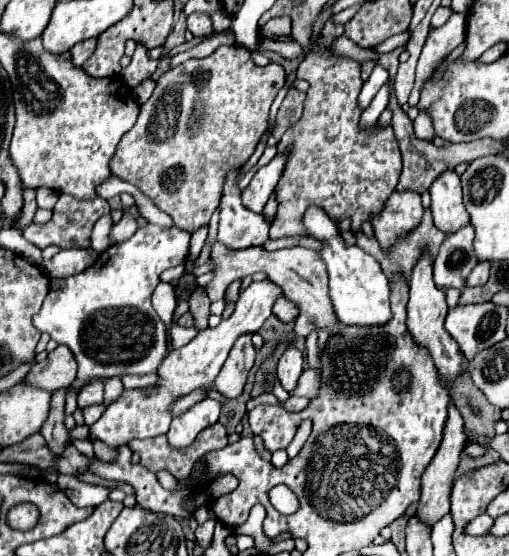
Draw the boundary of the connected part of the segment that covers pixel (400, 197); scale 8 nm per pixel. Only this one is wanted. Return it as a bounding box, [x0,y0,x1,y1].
[369,191,423,251]

